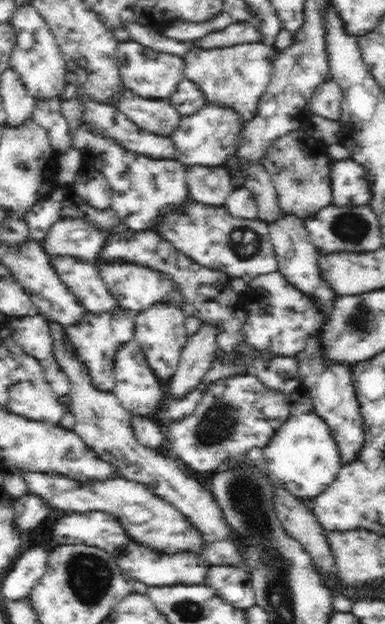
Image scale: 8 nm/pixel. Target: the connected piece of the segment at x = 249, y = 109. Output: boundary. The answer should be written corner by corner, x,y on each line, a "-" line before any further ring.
192,41
183,55
185,80
197,83
206,94
206,101
235,107
242,114
242,120
248,121
255,116
259,97
272,79
273,62
278,52
274,45
266,42
205,48

